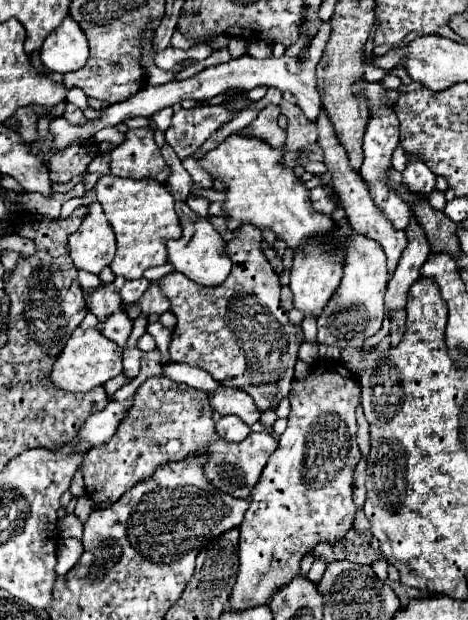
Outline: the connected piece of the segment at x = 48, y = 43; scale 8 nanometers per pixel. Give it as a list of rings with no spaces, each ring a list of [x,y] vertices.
[[[69,16],[55,32],[51,32],[45,38],[41,46],[41,62],[51,72],[59,74],[75,72],[85,64],[87,58],[89,58],[87,38],[81,32],[79,24]]]

